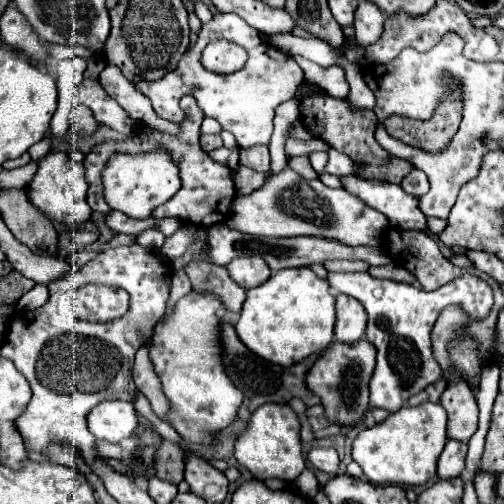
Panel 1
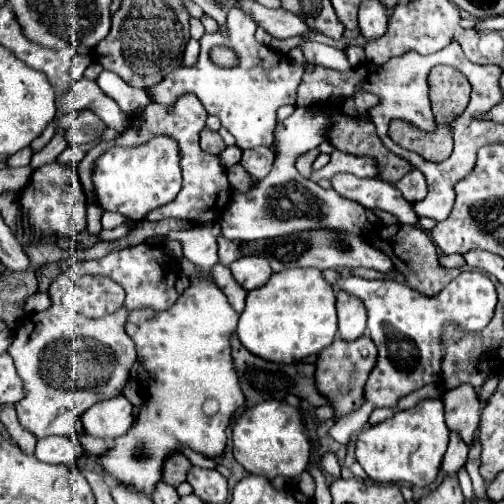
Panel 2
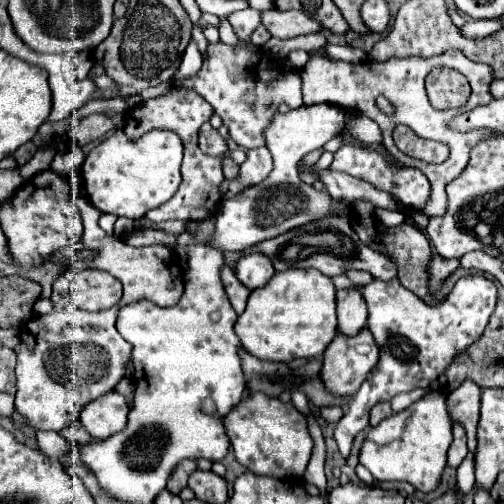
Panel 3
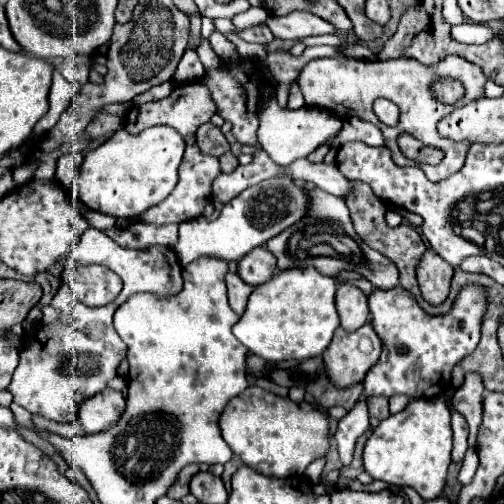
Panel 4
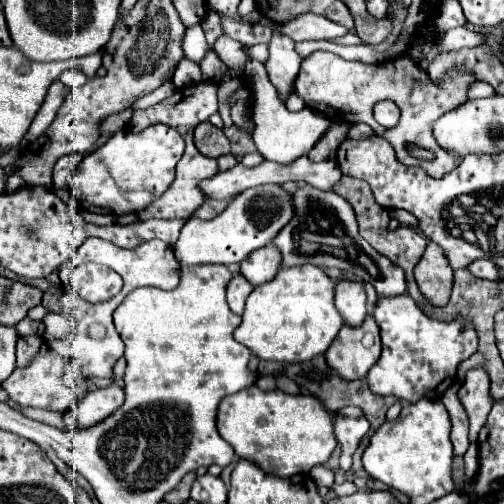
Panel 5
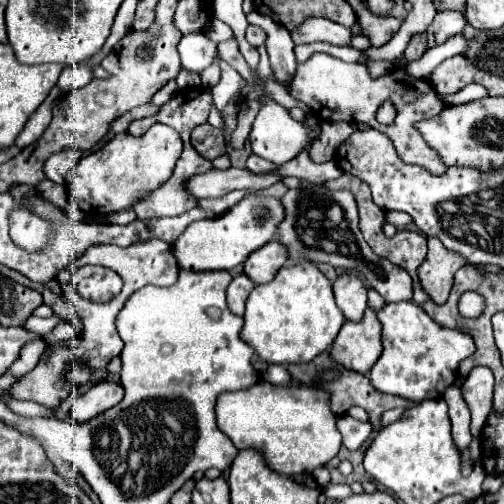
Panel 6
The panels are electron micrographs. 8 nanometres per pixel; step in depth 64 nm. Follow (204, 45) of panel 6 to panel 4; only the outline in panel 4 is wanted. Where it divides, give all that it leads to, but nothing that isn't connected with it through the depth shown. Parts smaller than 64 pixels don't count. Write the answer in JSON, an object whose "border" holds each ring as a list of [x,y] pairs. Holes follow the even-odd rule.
{"border":[[[194,12],[190,16],[190,46],[192,48],[196,48],[200,42],[200,20],[202,20],[202,16],[198,12]]]}

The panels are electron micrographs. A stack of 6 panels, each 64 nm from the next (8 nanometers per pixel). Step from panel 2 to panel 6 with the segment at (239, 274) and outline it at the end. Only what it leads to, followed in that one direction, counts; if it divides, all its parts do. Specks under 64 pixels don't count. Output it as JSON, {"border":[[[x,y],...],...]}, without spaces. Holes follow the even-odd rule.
{"border":[[[270,240],[264,248],[248,256],[248,260],[244,262],[244,274],[254,284],[264,284],[276,276],[276,272],[286,264],[286,260],[288,258],[286,258],[284,246],[278,240]]]}

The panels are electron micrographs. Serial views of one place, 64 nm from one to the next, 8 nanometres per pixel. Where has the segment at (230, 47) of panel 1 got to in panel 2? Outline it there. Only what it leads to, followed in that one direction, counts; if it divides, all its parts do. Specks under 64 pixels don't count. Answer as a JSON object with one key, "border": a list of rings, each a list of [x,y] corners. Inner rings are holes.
{"border":[[[214,46],[210,54],[211,60],[222,67],[234,67],[238,60],[235,53],[230,49],[222,46]]]}

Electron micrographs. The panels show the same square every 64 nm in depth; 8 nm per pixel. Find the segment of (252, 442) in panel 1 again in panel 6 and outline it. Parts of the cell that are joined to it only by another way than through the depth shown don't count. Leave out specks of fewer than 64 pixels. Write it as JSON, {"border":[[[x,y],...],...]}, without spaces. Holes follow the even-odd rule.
{"border":[[[258,382],[246,390],[224,392],[216,404],[218,428],[232,440],[238,450],[254,448],[260,452],[268,464],[278,474],[294,476],[294,474],[310,474],[316,466],[324,466],[332,460],[340,450],[340,432],[336,428],[336,414],[328,408],[328,394],[324,390],[302,386],[292,382],[290,386],[274,386],[268,382]]]}

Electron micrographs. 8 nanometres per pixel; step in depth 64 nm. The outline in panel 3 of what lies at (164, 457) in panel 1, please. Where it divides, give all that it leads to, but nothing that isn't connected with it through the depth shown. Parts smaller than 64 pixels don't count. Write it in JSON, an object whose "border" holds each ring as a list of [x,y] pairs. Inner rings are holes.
{"border":[[[182,460],[182,462],[174,468],[174,472],[170,474],[170,478],[168,478],[168,488],[170,488],[170,492],[178,494],[178,492],[186,486],[186,480],[188,480],[188,476],[190,476],[194,470],[196,470],[196,462],[194,462],[194,460]]]}

